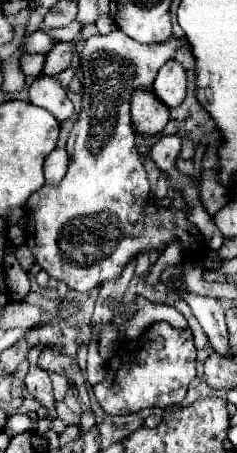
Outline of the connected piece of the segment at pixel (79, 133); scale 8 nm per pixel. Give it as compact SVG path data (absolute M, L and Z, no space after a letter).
M114 29L114 31L108 33L108 35L92 35L92 37L88 37L88 39L84 41L80 53L78 53L80 71L82 71L82 75L84 75L84 79L82 79L84 91L82 91L82 111L78 113L78 121L74 123L74 127L72 127L72 131L70 131L70 137L68 137L68 143L66 143L66 151L68 151L68 155L70 155L68 173L66 173L66 177L64 177L58 185L44 185L40 191L36 191L36 193L28 199L28 205L26 205L28 225L30 225L30 235L28 235L28 237L30 237L30 239L28 239L30 243L28 243L28 247L32 249L32 253L34 253L36 261L38 261L38 265L40 265L46 273L50 273L50 277L54 277L54 279L58 279L58 281L64 281L64 283L66 283L70 289L74 289L74 291L86 293L86 291L98 287L98 285L104 283L104 281L114 281L114 279L118 279L118 277L122 275L124 267L126 267L134 257L138 257L138 255L142 255L142 253L152 253L152 251L156 251L158 255L162 255L164 249L166 249L172 241L178 241L178 243L180 243L184 257L196 257L198 251L206 251L206 249L208 249L208 245L206 245L206 241L204 241L204 235L200 233L200 229L198 229L194 223L190 223L186 209L156 207L156 205L150 201L150 183L148 183L146 169L144 169L144 165L142 165L142 161L140 161L140 155L138 155L138 151L136 151L136 145L134 145L134 129L132 129L132 121L130 121L130 99L132 99L132 93L138 91L138 89L144 89L144 91L152 89L152 83L154 83L154 77L156 77L158 69L174 55L174 51L176 51L176 45L174 45L174 43L144 45L144 43L138 43L138 41L130 39L126 33Z

